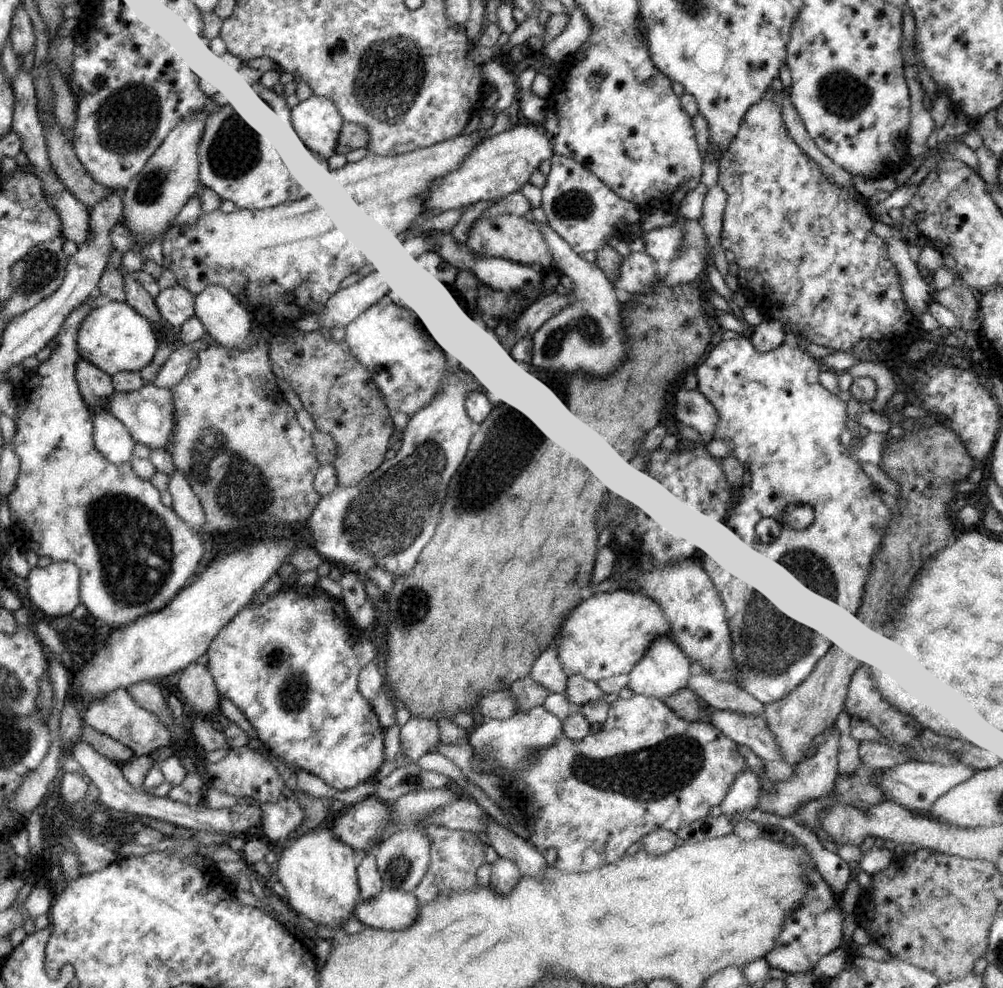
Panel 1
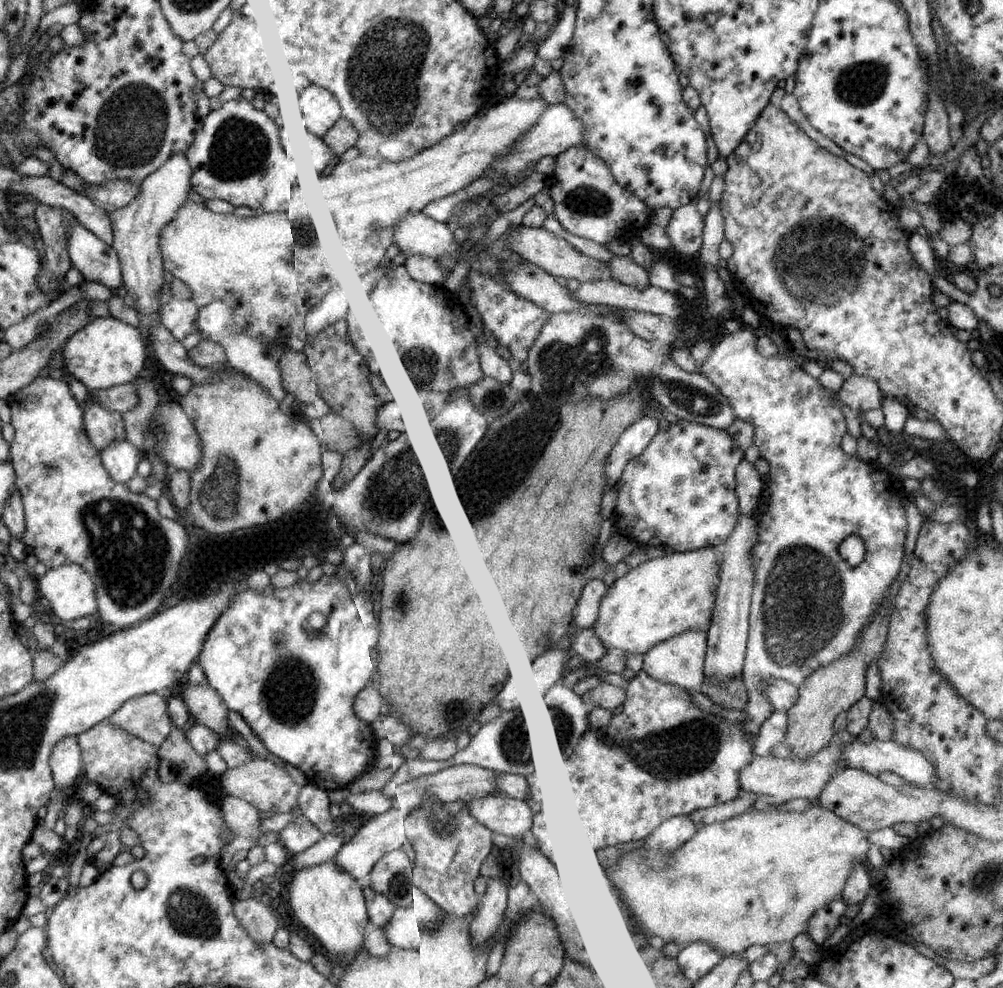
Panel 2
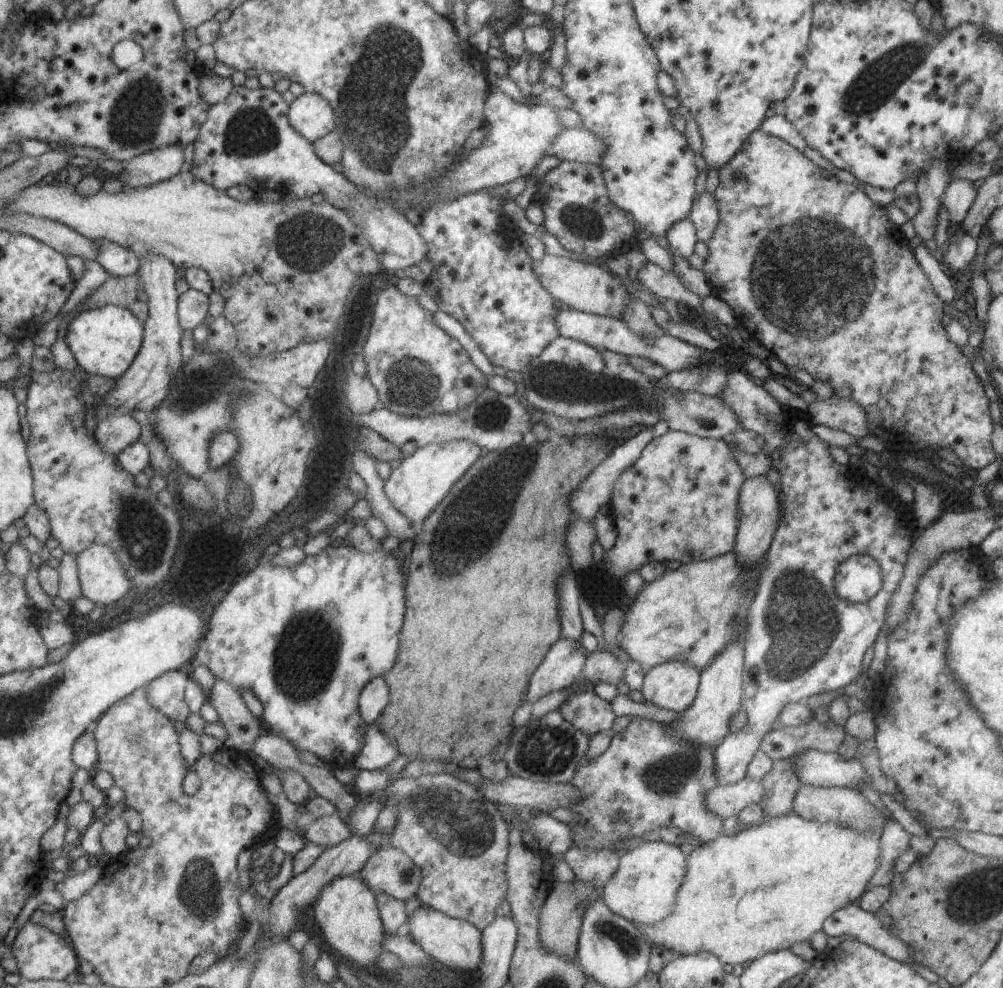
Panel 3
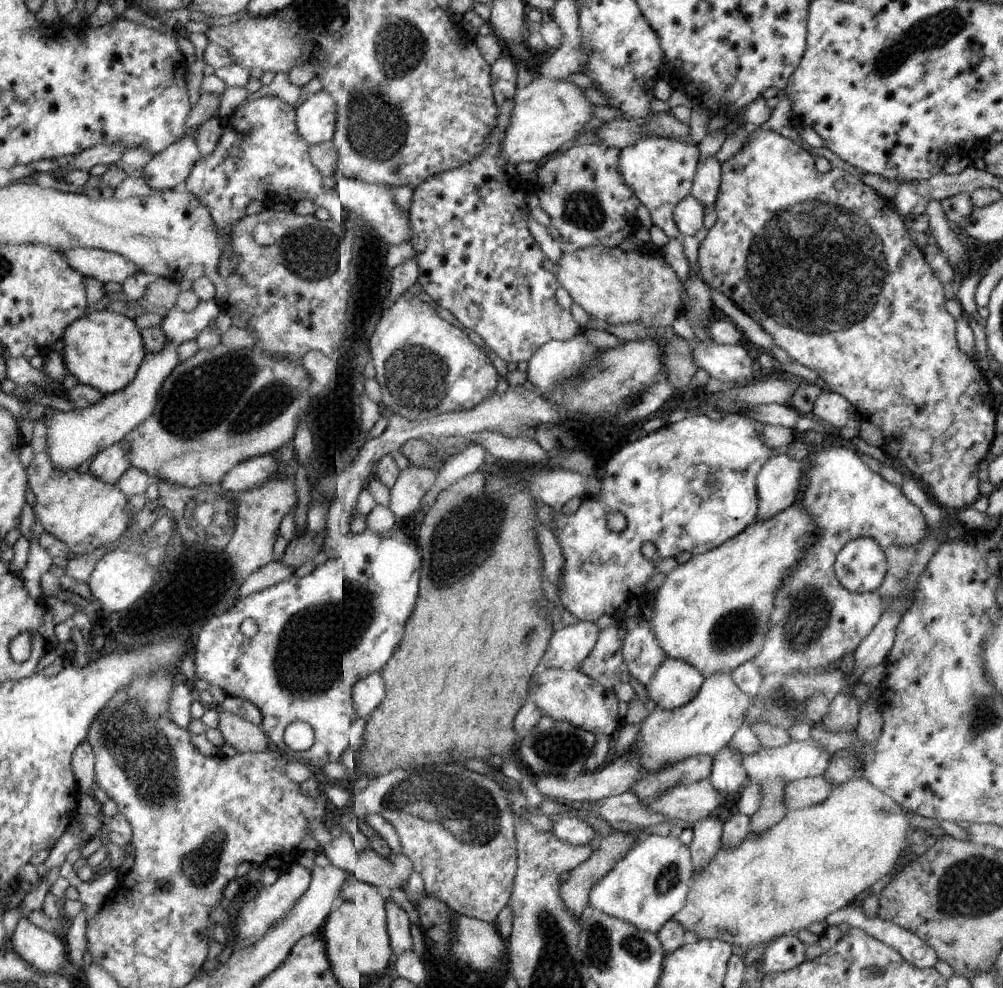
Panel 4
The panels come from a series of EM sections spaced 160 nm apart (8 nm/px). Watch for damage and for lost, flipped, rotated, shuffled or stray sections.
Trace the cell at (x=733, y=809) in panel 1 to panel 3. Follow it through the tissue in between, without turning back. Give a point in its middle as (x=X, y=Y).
(x=778, y=743)

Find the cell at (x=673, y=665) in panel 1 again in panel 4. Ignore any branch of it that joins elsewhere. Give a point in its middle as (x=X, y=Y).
(x=676, y=683)

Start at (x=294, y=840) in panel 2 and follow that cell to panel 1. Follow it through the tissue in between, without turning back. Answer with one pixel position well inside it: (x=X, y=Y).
(x=280, y=819)

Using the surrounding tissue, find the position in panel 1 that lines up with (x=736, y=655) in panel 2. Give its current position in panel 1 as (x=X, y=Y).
(x=719, y=680)

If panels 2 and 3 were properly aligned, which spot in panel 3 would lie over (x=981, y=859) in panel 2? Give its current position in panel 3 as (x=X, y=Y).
(x=971, y=875)

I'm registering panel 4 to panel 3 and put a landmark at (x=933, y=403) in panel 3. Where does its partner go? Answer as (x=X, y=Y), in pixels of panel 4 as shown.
(x=933, y=392)

